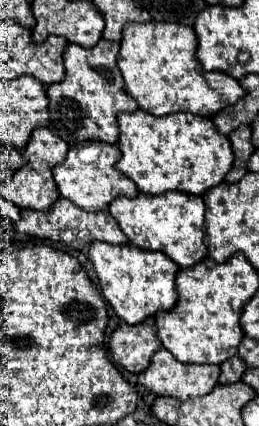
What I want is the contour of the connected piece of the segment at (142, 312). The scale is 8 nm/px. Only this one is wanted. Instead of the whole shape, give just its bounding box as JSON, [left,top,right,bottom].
[88,240,178,324]

